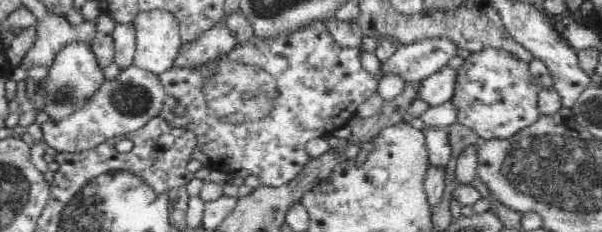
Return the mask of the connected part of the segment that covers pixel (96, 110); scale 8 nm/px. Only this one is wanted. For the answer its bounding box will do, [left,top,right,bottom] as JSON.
[41,65,166,153]

